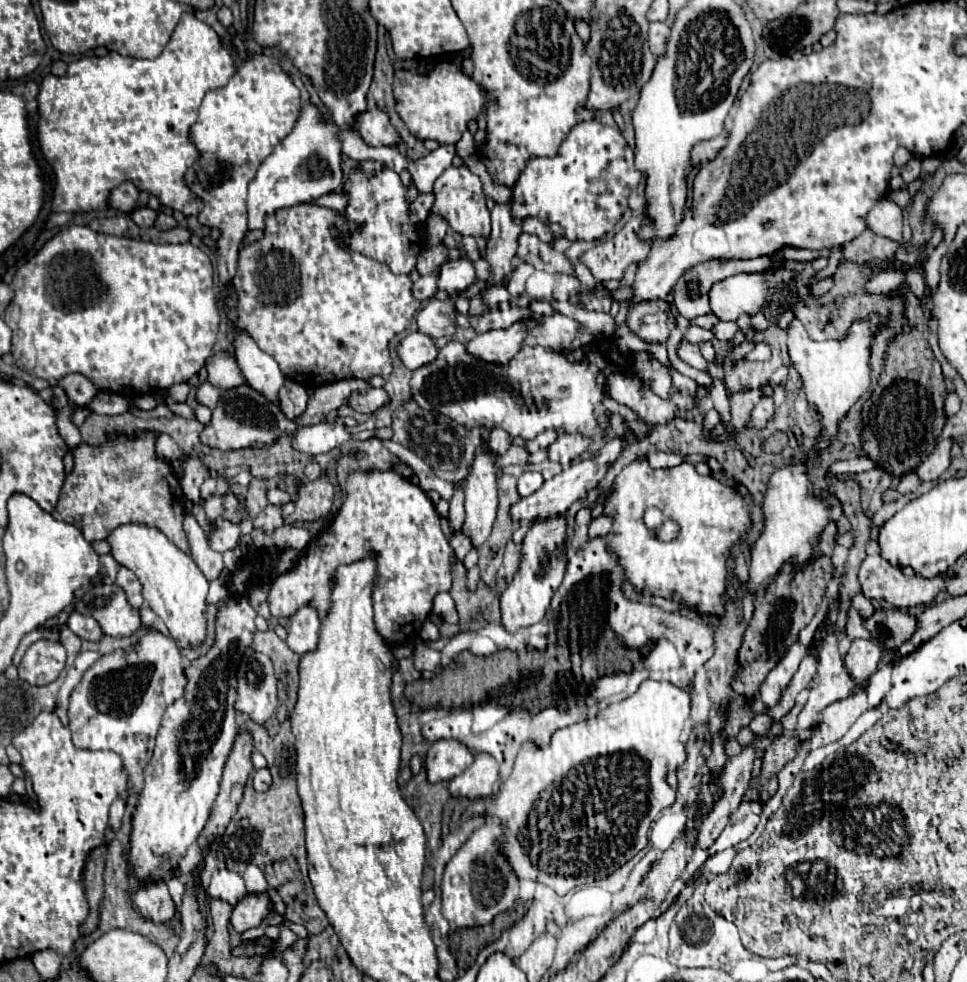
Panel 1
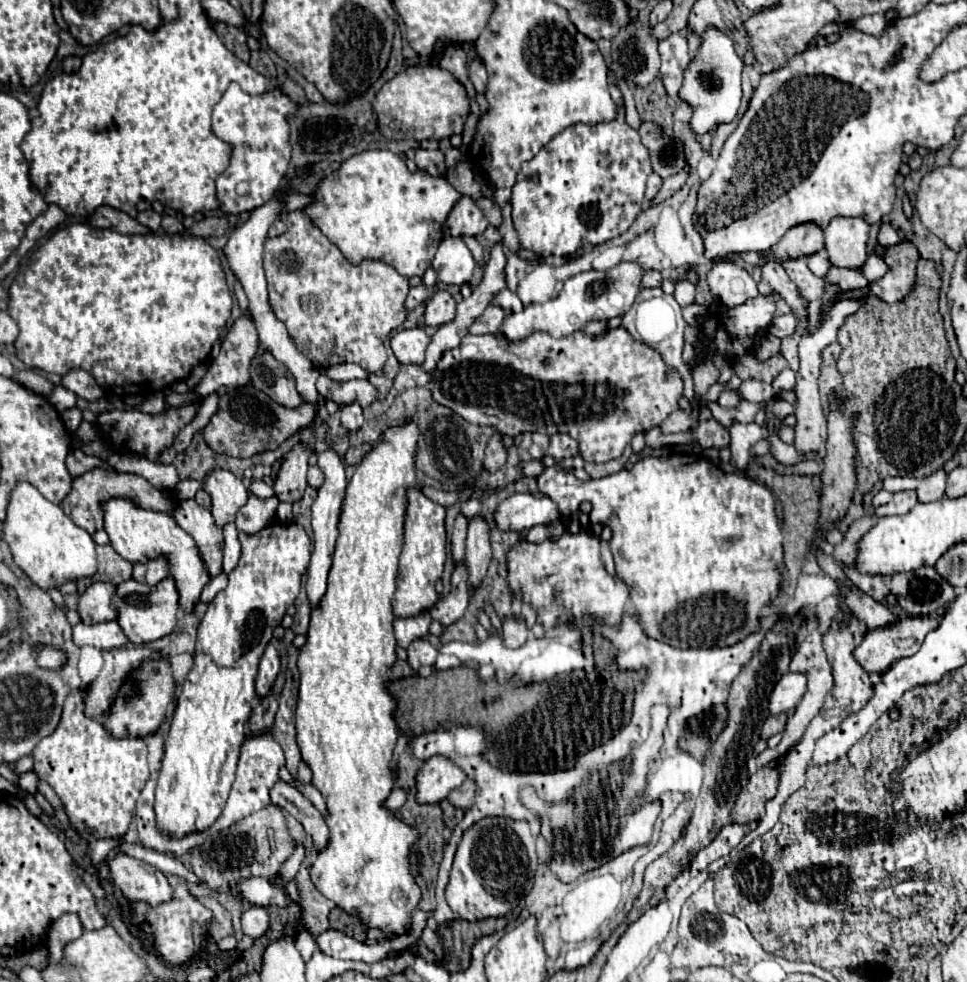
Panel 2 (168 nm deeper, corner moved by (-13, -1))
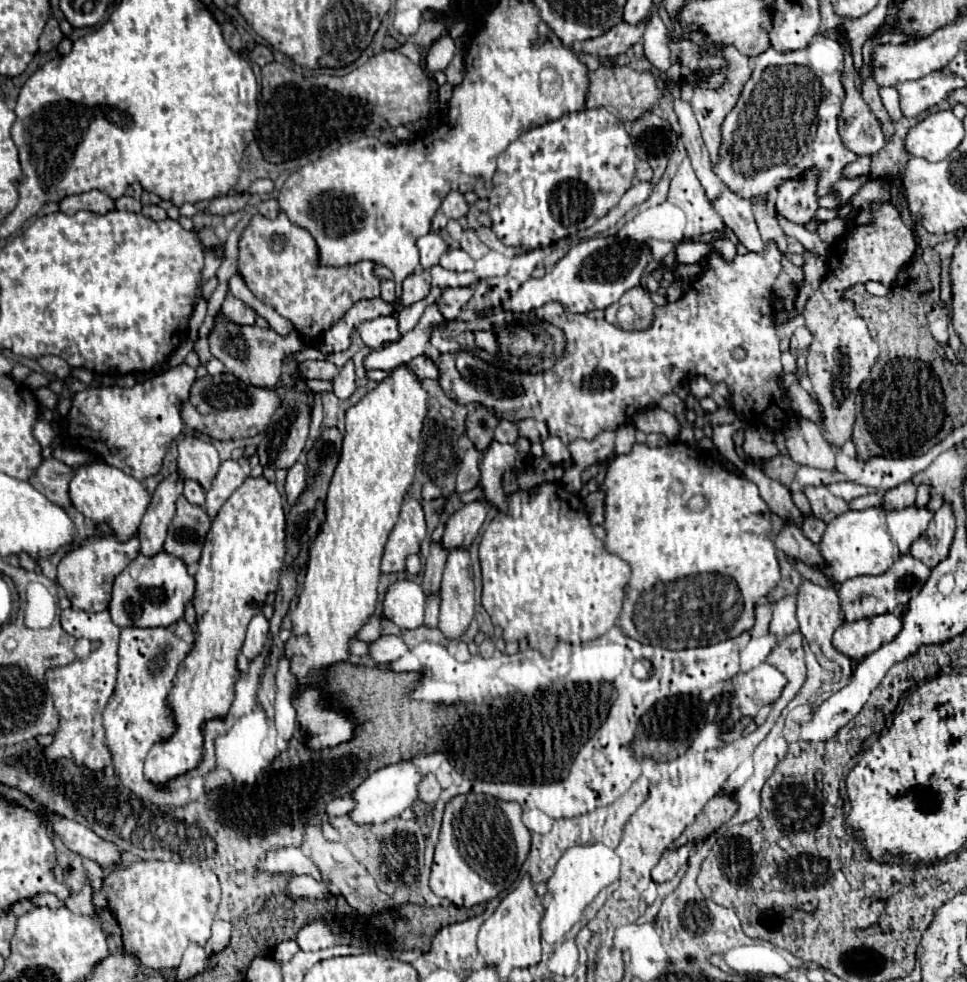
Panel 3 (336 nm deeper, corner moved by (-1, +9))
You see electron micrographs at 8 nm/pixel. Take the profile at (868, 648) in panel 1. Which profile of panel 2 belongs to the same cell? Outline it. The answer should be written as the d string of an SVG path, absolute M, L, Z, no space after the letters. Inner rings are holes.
M901 617L899 623L895 623L891 629L873 629L865 635L863 643L853 651L853 657L867 673L885 673L891 667L891 661L899 661L903 657L911 657L919 651L925 635L933 629L937 629L939 619L935 617Z

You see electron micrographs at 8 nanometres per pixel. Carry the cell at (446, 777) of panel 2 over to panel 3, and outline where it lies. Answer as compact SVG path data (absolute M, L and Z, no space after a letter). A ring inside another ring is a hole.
M399 761L395 765L377 769L353 791L355 807L349 811L351 821L357 825L377 825L401 815L417 799L417 785L421 779L423 779L423 773L411 761Z

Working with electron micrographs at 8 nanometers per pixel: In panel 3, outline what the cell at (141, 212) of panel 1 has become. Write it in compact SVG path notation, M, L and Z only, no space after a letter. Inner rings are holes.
M119 197L119 199L115 199L115 207L119 209L119 211L131 211L131 213L139 213L141 211L141 201L137 201L137 199L133 199L133 197Z

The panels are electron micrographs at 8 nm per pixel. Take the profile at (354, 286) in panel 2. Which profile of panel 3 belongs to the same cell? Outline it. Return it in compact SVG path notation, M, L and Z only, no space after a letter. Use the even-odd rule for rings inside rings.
M255 213L249 225L243 229L239 237L239 257L237 257L237 275L245 281L249 291L265 305L273 307L281 317L289 319L293 327L301 333L305 345L317 347L321 335L335 325L353 303L361 299L379 297L379 279L373 275L375 263L361 261L349 267L319 267L317 265L319 253L313 237L299 225L293 225L285 213L279 213L275 219L265 219L261 213Z

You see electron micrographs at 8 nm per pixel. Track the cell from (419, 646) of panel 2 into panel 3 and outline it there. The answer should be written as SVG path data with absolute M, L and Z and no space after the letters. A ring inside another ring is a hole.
M383 635L377 641L369 643L369 657L377 663L377 665L389 665L391 661L399 659L401 655L405 655L409 649L407 645L401 641L401 637L397 635Z

